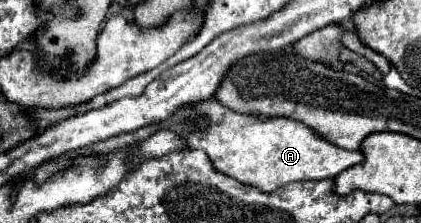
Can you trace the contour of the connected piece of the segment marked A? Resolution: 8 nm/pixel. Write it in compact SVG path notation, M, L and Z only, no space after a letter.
M204 100L202 104L186 106L178 110L172 118L166 122L158 122L152 126L144 126L136 132L123 133L112 138L95 142L86 148L80 148L68 152L66 156L60 156L52 162L44 162L40 168L36 168L36 182L42 184L48 176L52 176L56 170L68 166L72 158L89 156L100 152L110 152L116 148L122 148L134 140L144 140L156 128L172 128L180 136L188 140L188 146L192 150L204 150L214 168L242 184L250 184L258 188L260 192L272 192L284 184L300 182L300 180L324 180L324 178L336 178L342 170L358 164L364 160L364 154L360 150L350 152L344 150L320 134L312 132L306 124L292 120L292 118L262 118L254 120L252 116L244 116L240 112L228 110L218 100Z

